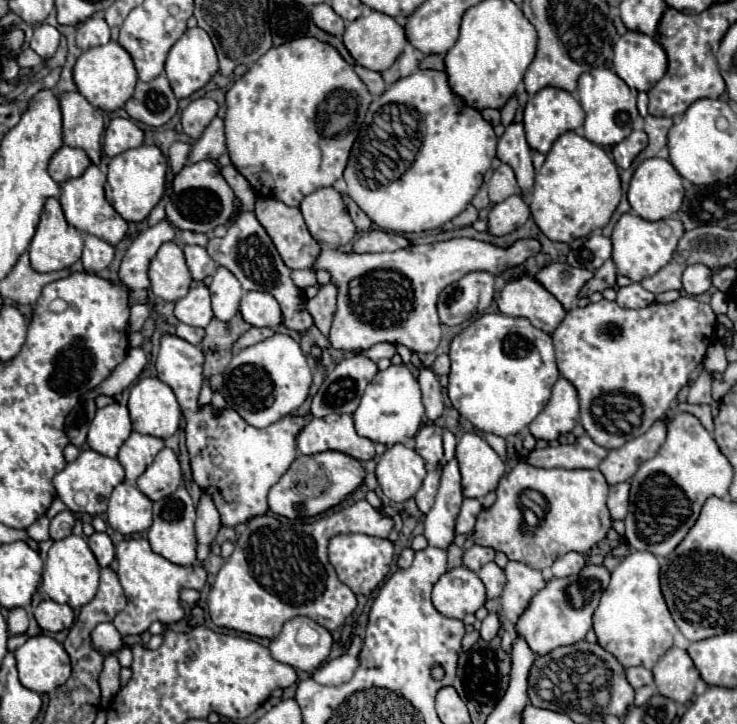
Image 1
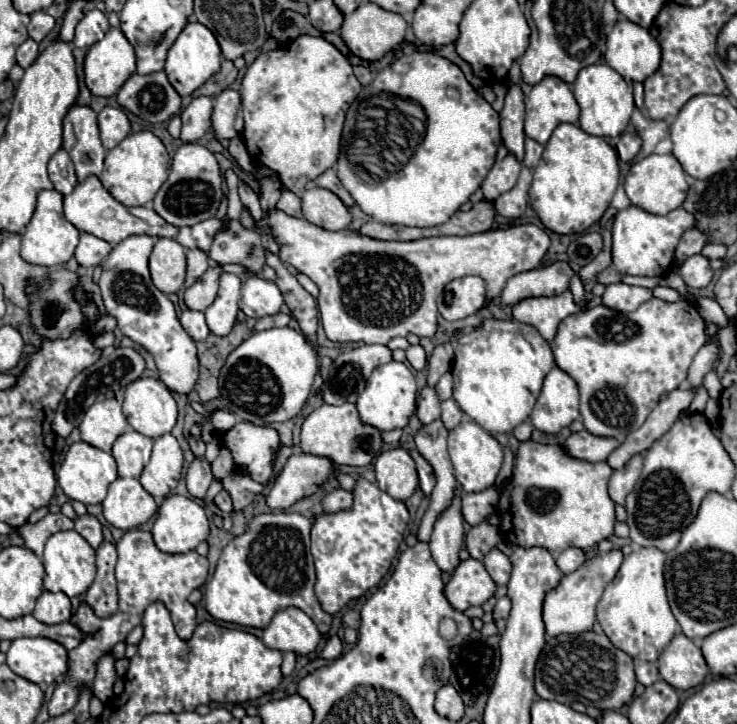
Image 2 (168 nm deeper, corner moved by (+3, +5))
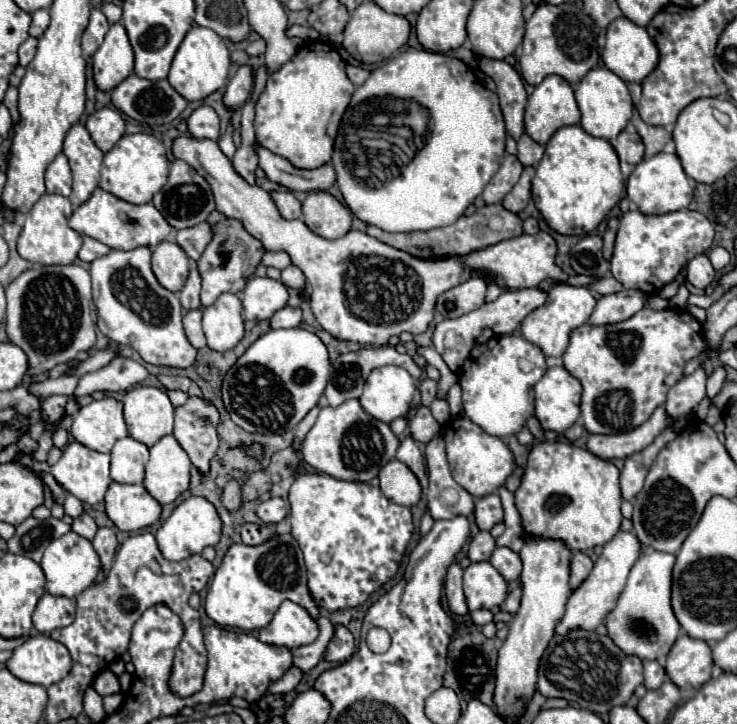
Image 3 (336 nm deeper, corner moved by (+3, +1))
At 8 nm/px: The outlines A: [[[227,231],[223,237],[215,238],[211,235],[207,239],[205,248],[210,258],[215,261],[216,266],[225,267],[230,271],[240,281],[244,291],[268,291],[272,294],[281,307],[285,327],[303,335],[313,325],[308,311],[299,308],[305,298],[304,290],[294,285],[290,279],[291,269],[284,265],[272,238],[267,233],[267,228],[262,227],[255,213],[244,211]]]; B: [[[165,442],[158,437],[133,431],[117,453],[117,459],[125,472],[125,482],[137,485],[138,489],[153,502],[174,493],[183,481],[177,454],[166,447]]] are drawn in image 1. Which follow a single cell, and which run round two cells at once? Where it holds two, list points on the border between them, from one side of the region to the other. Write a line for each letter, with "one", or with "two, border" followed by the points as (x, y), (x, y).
A: one
B: two, border (164, 445), (137, 477), (135, 483)

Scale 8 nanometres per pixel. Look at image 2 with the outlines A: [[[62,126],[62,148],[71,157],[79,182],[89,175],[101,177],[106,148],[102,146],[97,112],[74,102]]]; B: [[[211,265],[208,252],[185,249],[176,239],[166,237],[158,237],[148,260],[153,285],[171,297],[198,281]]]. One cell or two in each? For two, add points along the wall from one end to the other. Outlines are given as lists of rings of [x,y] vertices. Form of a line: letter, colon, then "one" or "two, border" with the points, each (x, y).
A: one
B: two, border (186, 249), (185, 267), (185, 285)

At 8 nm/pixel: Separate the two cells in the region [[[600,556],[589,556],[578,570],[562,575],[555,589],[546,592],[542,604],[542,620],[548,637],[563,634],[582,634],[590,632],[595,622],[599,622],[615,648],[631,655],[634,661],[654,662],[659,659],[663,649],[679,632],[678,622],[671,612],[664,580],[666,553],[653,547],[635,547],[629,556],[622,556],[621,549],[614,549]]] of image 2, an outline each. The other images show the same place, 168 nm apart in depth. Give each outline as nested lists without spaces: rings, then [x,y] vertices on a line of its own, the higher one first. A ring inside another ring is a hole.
[[[635,547],[624,557],[617,575],[605,587],[597,607],[596,621],[615,648],[631,655],[634,661],[654,662],[679,632],[671,612],[664,580],[666,553],[653,547]]]
[[[614,549],[600,556],[589,556],[578,570],[562,575],[555,589],[546,592],[542,604],[542,620],[548,637],[563,634],[582,634],[590,632],[596,622],[596,607],[605,591],[605,587],[613,581],[624,559],[621,549]]]

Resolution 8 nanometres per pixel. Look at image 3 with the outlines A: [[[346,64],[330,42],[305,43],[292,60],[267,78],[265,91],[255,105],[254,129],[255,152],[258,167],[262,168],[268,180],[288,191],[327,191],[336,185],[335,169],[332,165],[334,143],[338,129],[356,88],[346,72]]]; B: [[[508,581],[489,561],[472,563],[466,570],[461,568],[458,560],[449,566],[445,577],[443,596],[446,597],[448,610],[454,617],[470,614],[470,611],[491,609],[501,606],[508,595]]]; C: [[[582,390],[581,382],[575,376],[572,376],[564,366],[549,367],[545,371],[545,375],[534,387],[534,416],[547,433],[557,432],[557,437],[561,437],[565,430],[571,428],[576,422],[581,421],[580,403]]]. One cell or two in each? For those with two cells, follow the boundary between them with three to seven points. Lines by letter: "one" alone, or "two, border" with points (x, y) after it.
A: two, border (257, 143), (282, 155), (299, 168), (313, 168), (323, 163), (331, 163)
B: two, border (464, 570), (462, 574), (462, 589), (469, 611)
C: one

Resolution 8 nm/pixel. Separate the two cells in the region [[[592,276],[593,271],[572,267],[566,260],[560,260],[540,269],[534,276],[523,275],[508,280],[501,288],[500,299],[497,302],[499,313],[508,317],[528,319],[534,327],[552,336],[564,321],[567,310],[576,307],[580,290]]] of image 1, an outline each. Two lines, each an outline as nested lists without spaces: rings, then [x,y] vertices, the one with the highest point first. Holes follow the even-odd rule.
[[[560,260],[540,269],[533,278],[569,310],[576,307],[580,290],[592,276],[593,271],[572,267],[566,260]]]
[[[523,275],[505,284],[497,302],[499,313],[528,319],[534,327],[552,336],[567,314],[562,303],[535,281],[533,276]]]

